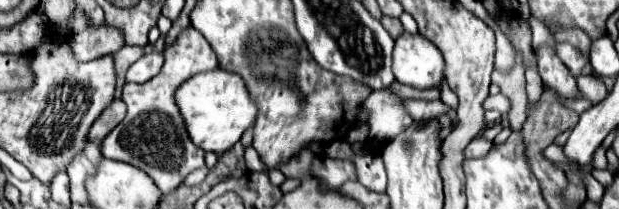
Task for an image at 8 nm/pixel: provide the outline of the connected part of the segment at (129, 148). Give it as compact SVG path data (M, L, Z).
M193 27L185 29L177 41L163 51L165 65L159 75L155 75L147 83L125 83L121 99L127 105L125 119L101 141L101 155L105 159L115 159L129 163L141 171L145 171L161 193L173 193L185 177L203 167L205 151L195 147L187 135L183 115L175 103L175 91L187 79L197 73L217 69L217 57L213 49L207 45L207 39L195 31Z

